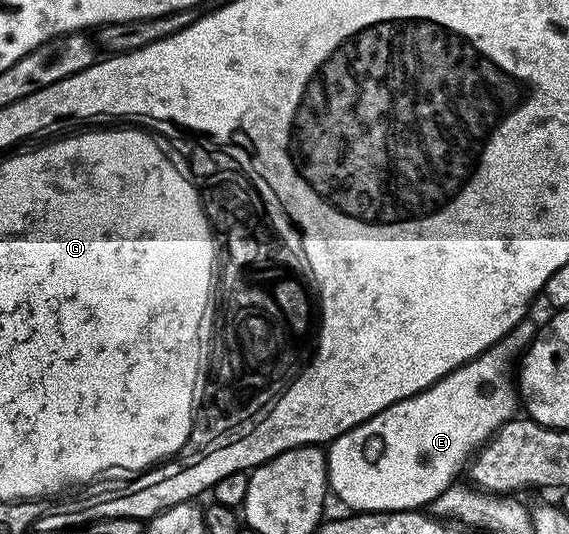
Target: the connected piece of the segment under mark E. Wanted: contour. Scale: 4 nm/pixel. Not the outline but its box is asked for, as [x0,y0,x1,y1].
[327,321,535,513]

